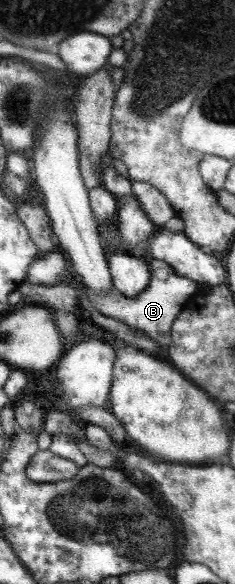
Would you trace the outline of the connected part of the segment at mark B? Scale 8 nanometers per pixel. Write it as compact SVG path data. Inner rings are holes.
M149 259L147 264L148 273L150 273L148 288L138 296L126 297L115 291L110 291L106 295L96 295L92 291L85 290L87 293L86 301L99 314L120 321L135 331L143 331L164 352L171 344L171 325L184 308L184 302L196 293L198 284L191 280L182 279L162 261Z

